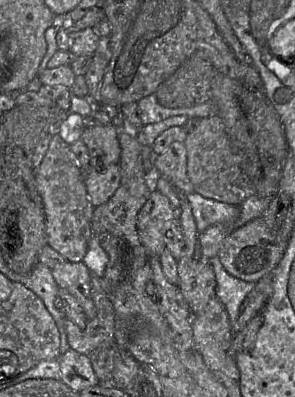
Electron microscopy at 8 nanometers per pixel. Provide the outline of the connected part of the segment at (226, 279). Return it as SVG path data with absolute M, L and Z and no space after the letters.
M219 256L210 259L215 277L217 298L225 307L232 326L239 315L240 305L253 290L256 282L247 282L231 275L223 266Z

